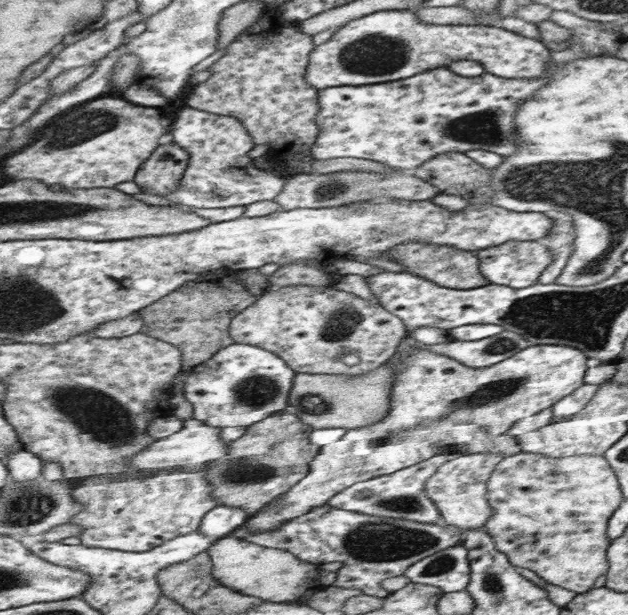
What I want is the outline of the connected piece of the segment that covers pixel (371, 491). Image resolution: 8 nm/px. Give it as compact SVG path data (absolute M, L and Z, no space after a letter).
M441 454L418 462L417 465L397 470L381 477L369 478L362 482L355 482L347 486L336 496L330 497L326 505L337 507L340 510L354 511L362 515L376 516L382 519L414 520L414 523L436 523L437 505L425 493L425 482L436 472L441 465L448 460L456 458L456 455Z

